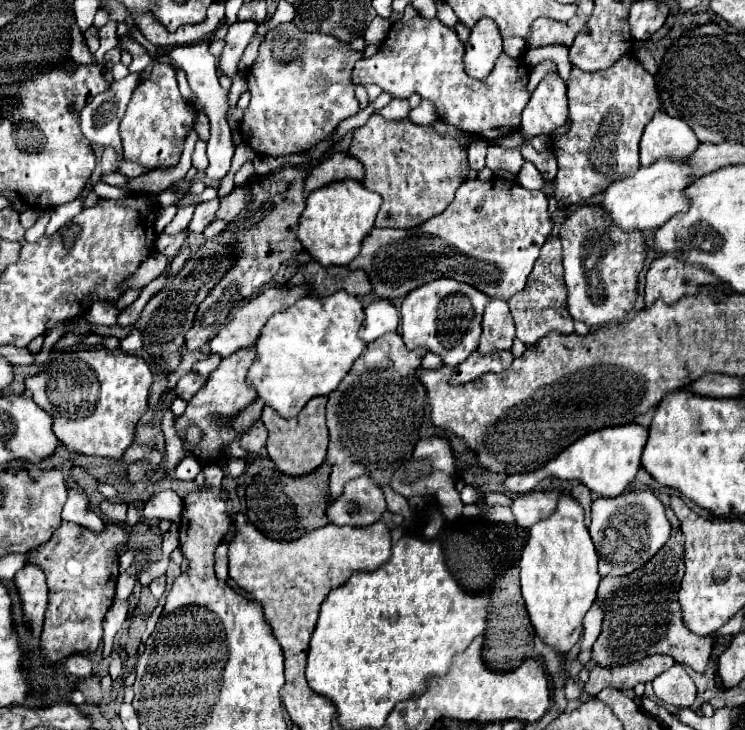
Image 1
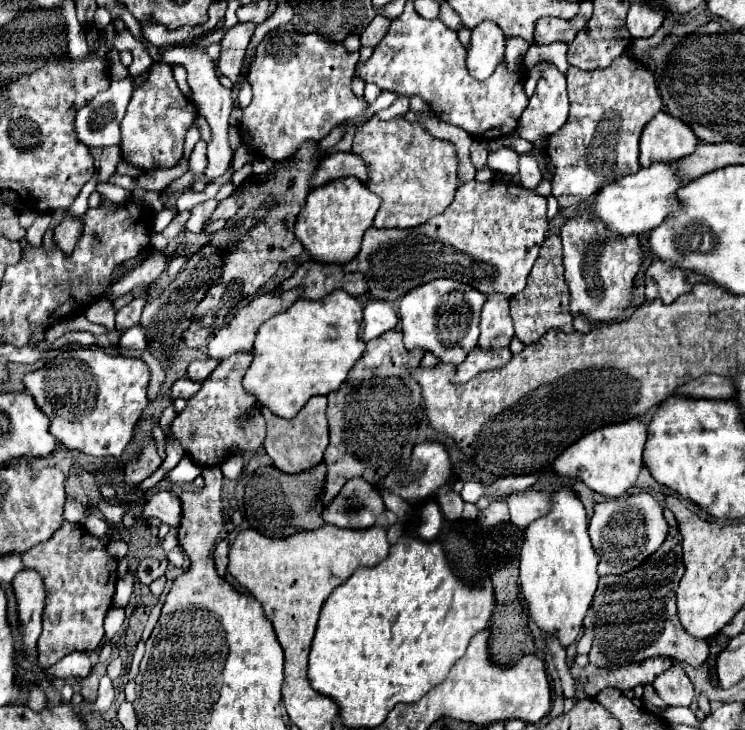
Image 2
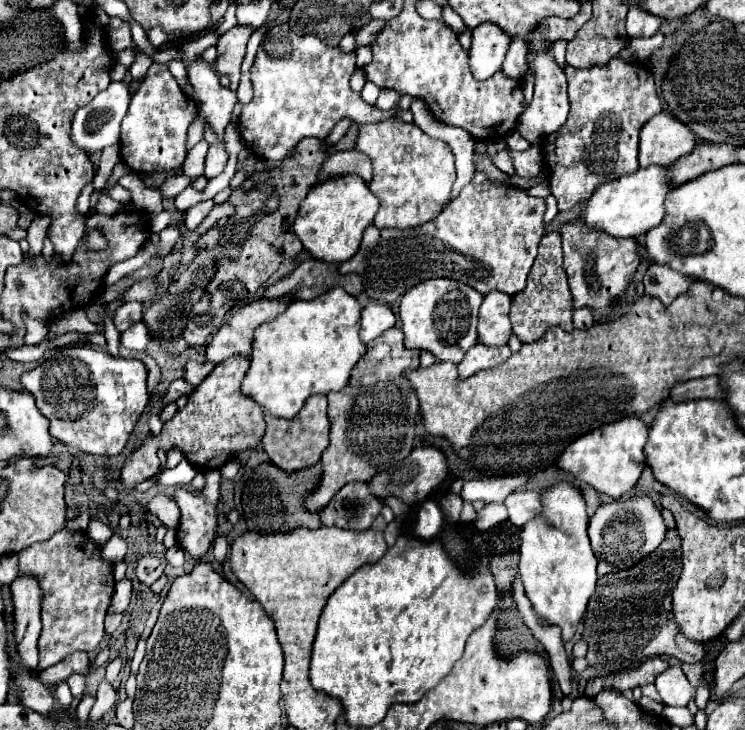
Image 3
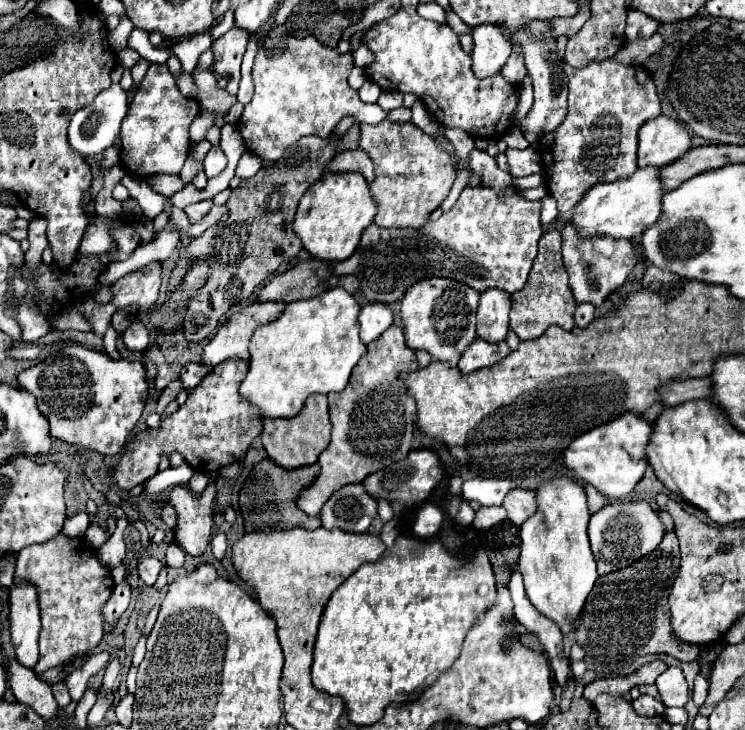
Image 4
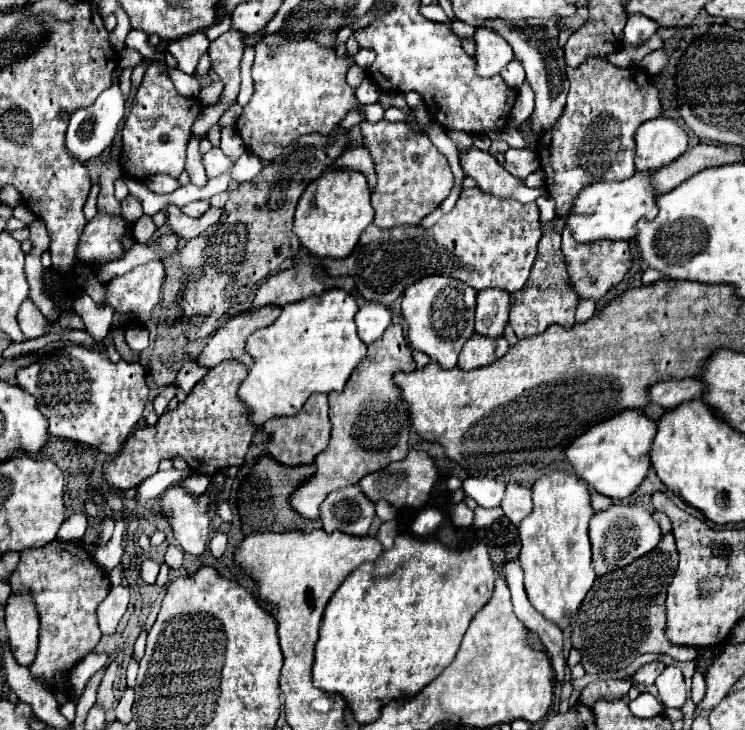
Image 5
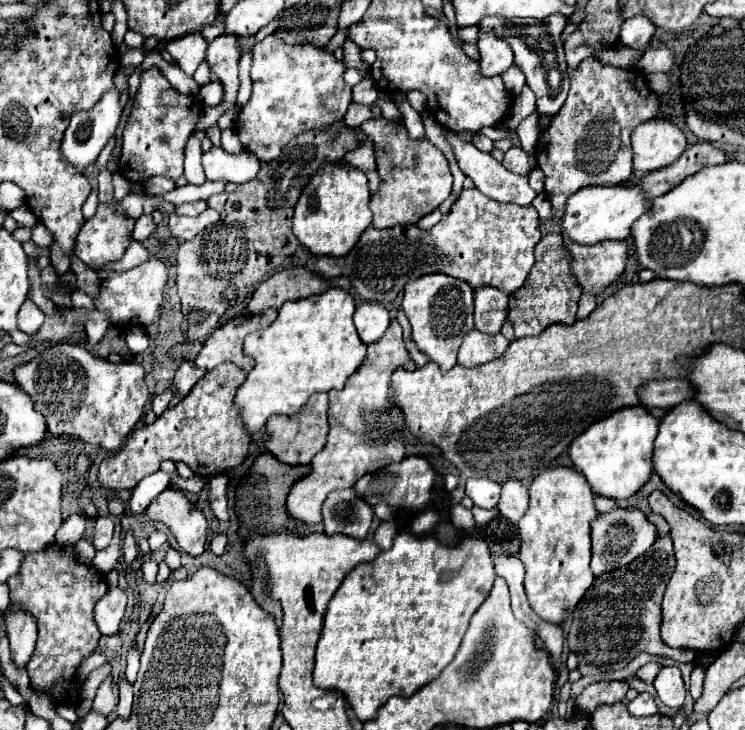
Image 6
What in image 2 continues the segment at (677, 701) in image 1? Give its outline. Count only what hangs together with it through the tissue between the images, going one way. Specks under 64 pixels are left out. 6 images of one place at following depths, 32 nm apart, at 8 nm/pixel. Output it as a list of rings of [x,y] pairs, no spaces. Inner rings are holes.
[[[674,664],[652,682],[656,694],[666,706],[690,706],[694,700],[694,684],[680,664]]]

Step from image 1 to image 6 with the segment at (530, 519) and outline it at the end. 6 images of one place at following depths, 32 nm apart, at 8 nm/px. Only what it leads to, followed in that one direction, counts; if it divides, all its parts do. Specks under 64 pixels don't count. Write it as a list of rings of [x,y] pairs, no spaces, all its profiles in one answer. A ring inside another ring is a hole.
[[[508,480],[502,486],[502,498],[498,508],[502,516],[506,516],[512,524],[518,524],[518,520],[528,510],[528,488],[518,480]]]

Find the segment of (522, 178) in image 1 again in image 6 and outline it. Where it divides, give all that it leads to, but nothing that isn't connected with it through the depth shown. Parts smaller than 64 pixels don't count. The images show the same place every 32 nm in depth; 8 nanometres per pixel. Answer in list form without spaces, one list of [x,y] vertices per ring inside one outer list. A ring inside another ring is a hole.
[[[510,148],[504,156],[504,168],[510,170],[512,174],[528,174],[530,170],[534,170],[538,166],[536,156],[524,152],[522,148]]]

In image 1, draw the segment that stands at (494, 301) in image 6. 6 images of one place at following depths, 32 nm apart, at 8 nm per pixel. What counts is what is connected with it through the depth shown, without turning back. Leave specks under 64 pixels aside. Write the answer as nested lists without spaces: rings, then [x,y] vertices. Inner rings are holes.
[[[492,298],[482,320],[482,338],[478,352],[492,354],[498,350],[510,350],[514,342],[514,320],[506,300]]]

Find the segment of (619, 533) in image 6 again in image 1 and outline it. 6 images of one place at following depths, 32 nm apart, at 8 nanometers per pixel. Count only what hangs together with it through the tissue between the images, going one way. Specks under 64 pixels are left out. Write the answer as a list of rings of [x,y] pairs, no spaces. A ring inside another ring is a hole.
[[[650,490],[624,492],[616,498],[598,498],[592,502],[590,536],[598,552],[600,576],[628,576],[642,568],[668,540],[670,522],[664,514],[666,506]]]

